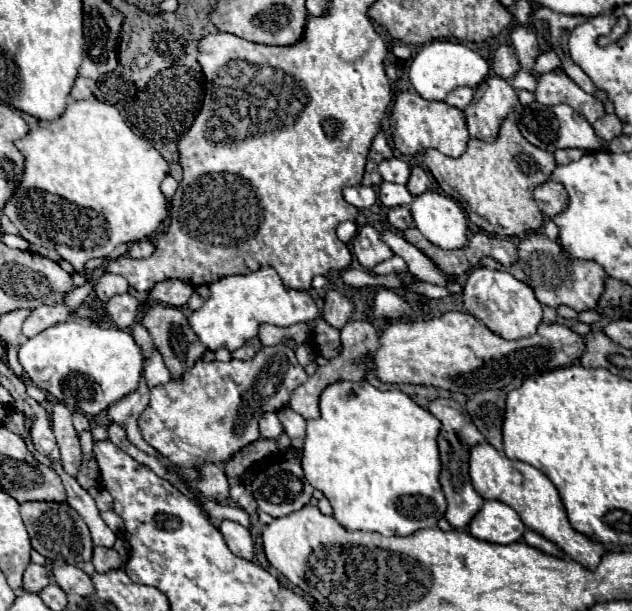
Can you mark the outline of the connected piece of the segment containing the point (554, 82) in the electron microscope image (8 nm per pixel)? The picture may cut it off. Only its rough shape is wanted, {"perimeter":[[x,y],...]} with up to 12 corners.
{"perimeter":[[562,68],[542,74],[534,94],[544,106],[568,104],[594,124],[602,102]]}

